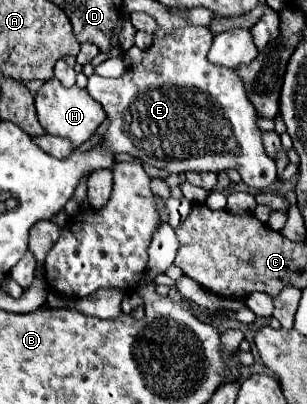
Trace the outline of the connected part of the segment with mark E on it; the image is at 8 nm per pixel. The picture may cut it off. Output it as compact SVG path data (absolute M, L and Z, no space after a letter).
M188 26L178 34L166 38L162 30L156 30L152 46L146 50L140 66L128 68L120 78L102 78L92 74L88 78L88 94L102 104L110 126L104 134L104 146L116 152L128 152L142 162L156 168L164 168L170 174L184 172L224 172L238 170L242 182L250 188L268 188L276 182L276 164L266 156L262 146L262 130L256 126L258 114L248 102L242 82L234 70L222 70L222 66L210 66L206 54L214 34L208 26Z

